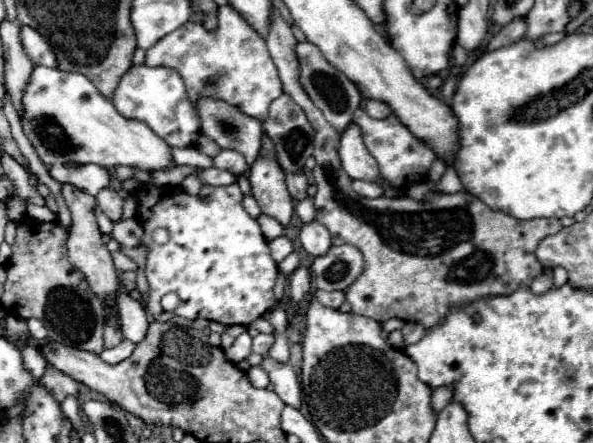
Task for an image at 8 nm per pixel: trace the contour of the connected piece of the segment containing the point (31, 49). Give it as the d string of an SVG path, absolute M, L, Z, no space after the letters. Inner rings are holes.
M23 25L21 27L21 41L23 41L23 47L25 47L27 55L31 57L31 61L35 65L57 67L53 47L47 43L47 39L43 39L43 35L39 35L39 31L35 31L33 27Z

